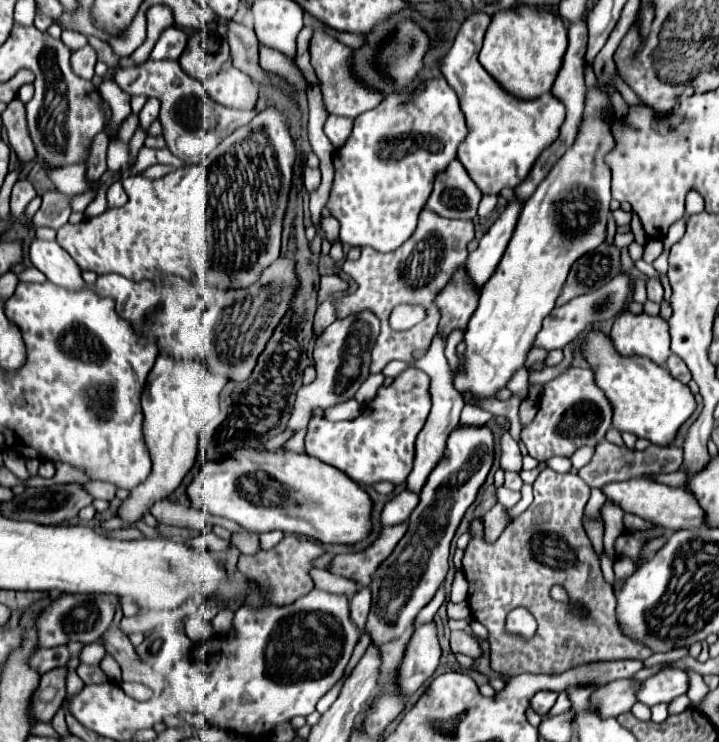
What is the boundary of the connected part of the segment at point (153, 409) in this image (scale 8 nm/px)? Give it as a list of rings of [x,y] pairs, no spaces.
[[[158,356],[154,368],[148,374],[148,382],[142,394],[144,426],[148,450],[152,450],[152,476],[140,488],[134,488],[130,498],[120,506],[120,516],[128,522],[140,520],[148,506],[164,496],[170,496],[192,470],[198,458],[198,434],[202,426],[212,420],[220,410],[220,392],[228,384],[228,376],[210,372],[200,360],[172,360]]]

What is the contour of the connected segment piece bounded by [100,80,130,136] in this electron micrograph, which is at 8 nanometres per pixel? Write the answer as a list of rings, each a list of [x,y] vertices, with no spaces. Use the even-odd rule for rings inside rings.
[[[104,80],[100,84],[100,94],[106,98],[106,102],[110,104],[112,110],[112,128],[110,128],[110,136],[114,136],[114,132],[118,130],[120,122],[130,114],[130,96],[120,90],[120,86],[116,82]]]

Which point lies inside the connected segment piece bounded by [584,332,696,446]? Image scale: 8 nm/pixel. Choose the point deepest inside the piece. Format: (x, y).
(647, 401)

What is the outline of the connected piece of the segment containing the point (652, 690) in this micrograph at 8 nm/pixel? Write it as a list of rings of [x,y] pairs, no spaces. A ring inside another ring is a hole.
[[[662,670],[642,682],[642,688],[638,692],[638,702],[644,702],[648,706],[660,702],[672,702],[674,698],[686,694],[688,688],[690,682],[684,670]]]

